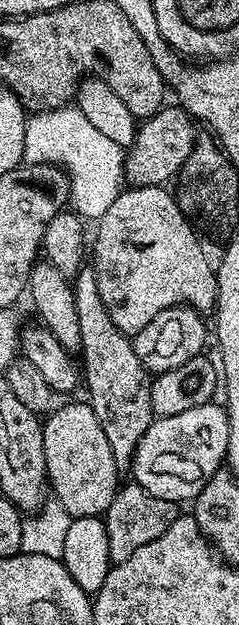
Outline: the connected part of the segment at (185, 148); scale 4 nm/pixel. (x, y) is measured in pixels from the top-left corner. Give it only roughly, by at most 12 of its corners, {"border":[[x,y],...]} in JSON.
{"border":[[177,104],[145,118],[125,150],[133,187],[181,174],[195,122]]}

